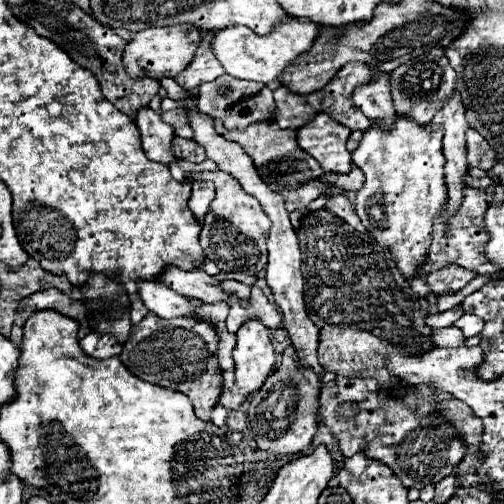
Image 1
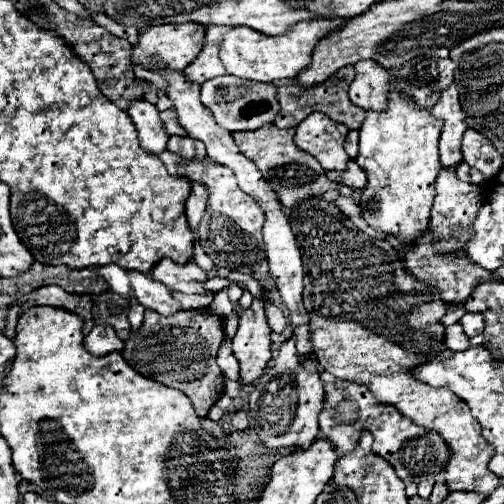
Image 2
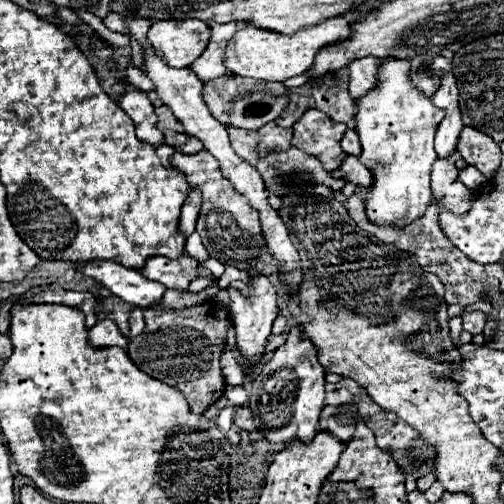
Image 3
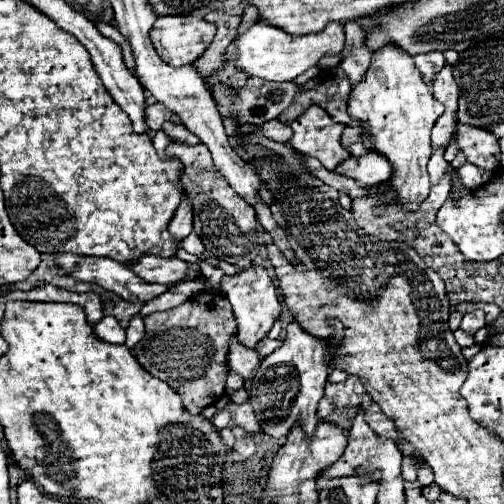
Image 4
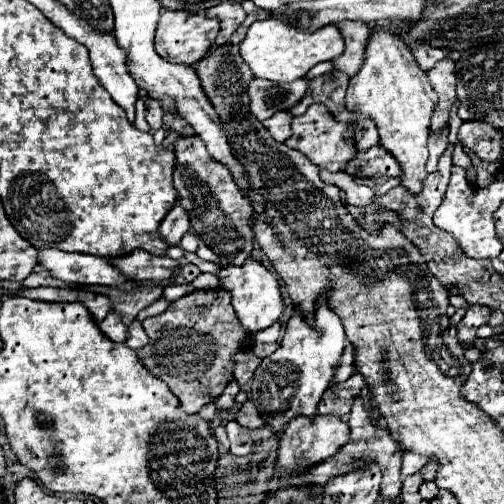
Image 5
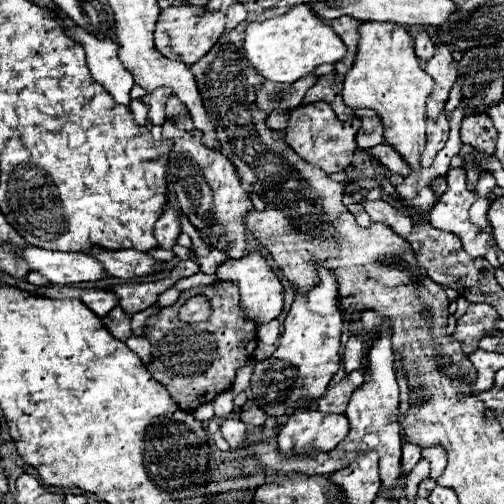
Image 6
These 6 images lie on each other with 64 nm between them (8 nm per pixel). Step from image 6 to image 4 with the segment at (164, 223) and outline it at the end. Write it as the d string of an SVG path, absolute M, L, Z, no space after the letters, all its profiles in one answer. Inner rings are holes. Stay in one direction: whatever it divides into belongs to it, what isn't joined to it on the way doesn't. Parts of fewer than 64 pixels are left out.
M182 200L182 204L178 206L168 230L172 236L176 236L178 240L186 238L192 232L192 222L194 222L194 210L192 210L192 202L190 200Z

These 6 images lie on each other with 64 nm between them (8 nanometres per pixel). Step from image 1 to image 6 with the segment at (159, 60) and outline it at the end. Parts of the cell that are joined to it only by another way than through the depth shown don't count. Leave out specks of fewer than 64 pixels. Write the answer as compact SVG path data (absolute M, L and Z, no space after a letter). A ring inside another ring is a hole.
M182 4L182 6L168 6L160 12L158 24L156 24L156 48L162 56L180 60L188 66L198 62L222 36L226 24L224 12L208 12L206 8Z

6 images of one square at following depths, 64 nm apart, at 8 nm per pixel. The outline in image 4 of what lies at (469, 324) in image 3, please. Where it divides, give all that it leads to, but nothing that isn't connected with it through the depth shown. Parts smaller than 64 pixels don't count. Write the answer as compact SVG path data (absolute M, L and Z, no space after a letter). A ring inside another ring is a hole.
M474 310L470 314L464 314L464 320L462 320L462 330L468 332L468 334L476 334L480 328L486 326L486 320L484 320L484 312L482 310Z

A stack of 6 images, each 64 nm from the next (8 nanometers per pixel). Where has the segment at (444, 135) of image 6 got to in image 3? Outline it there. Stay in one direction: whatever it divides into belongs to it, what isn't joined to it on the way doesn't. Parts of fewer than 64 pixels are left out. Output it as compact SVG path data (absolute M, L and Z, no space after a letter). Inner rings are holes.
M436 160L432 170L432 192L434 200L442 210L448 210L456 216L468 214L472 208L472 202L476 198L476 192L466 188L458 180L458 168L446 160Z

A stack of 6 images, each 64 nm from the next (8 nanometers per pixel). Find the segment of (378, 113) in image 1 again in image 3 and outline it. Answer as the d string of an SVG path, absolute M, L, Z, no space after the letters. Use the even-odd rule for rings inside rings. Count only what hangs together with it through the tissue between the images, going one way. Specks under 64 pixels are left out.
M366 56L362 60L354 60L352 64L348 64L350 68L350 96L352 100L356 100L356 96L362 96L364 92L368 92L368 88L372 88L372 84L376 84L376 58Z

